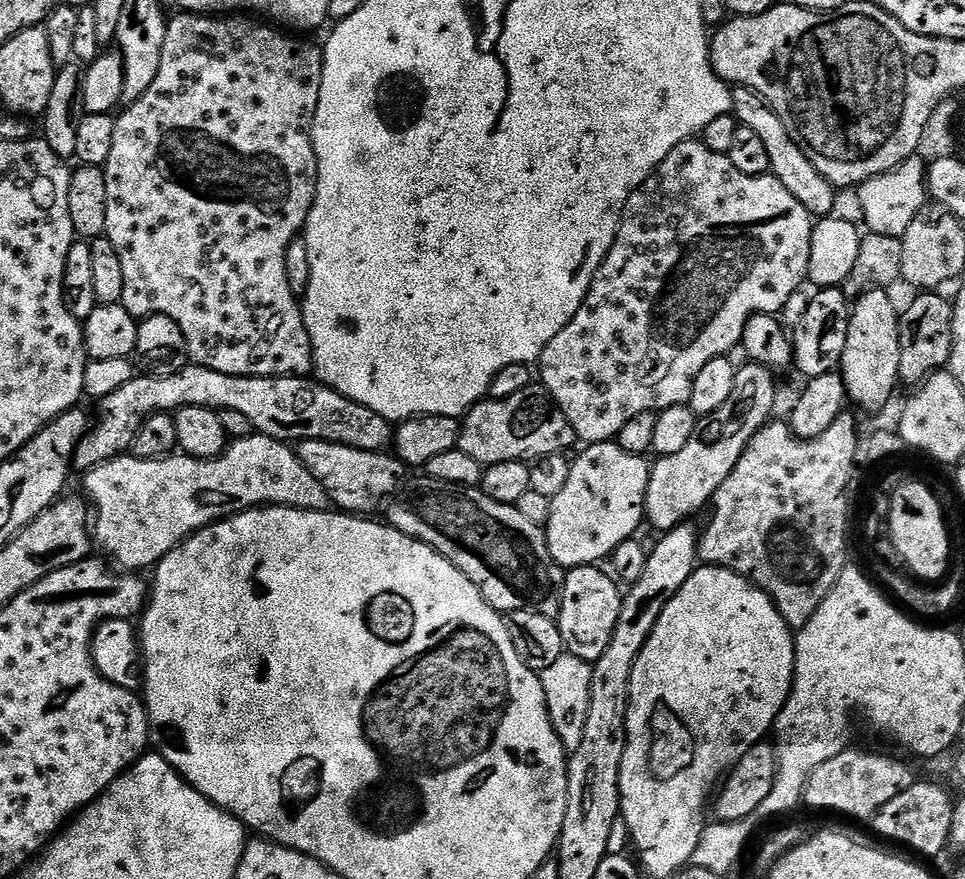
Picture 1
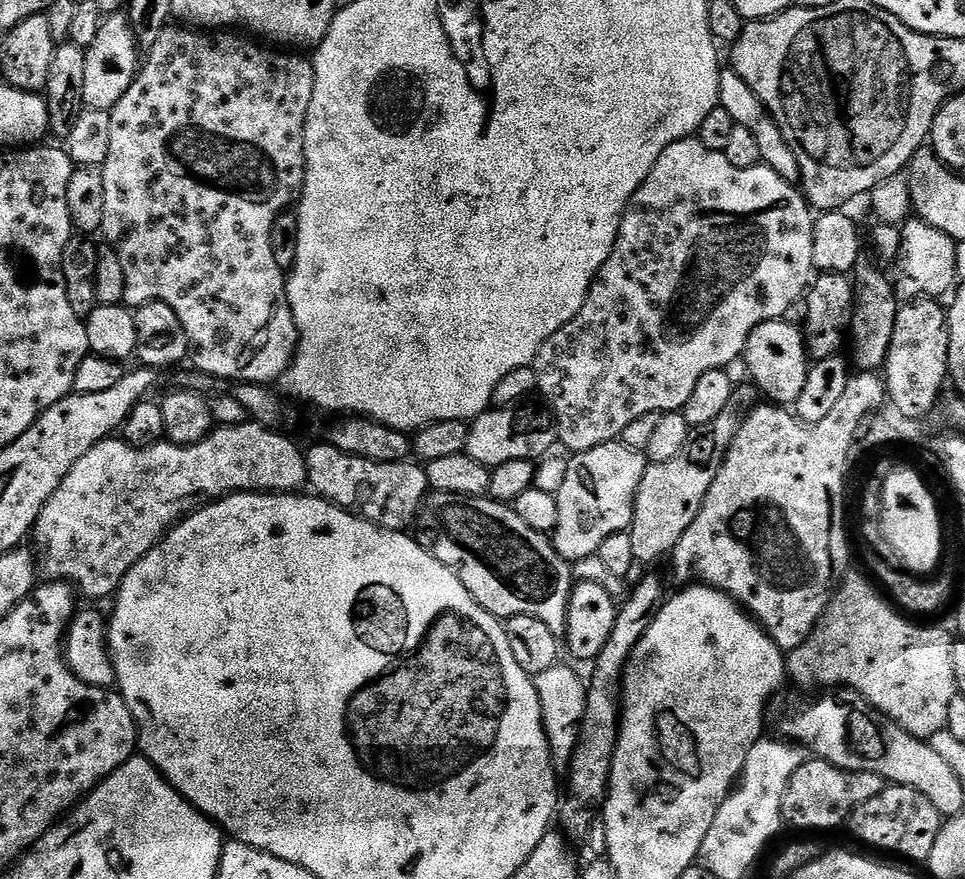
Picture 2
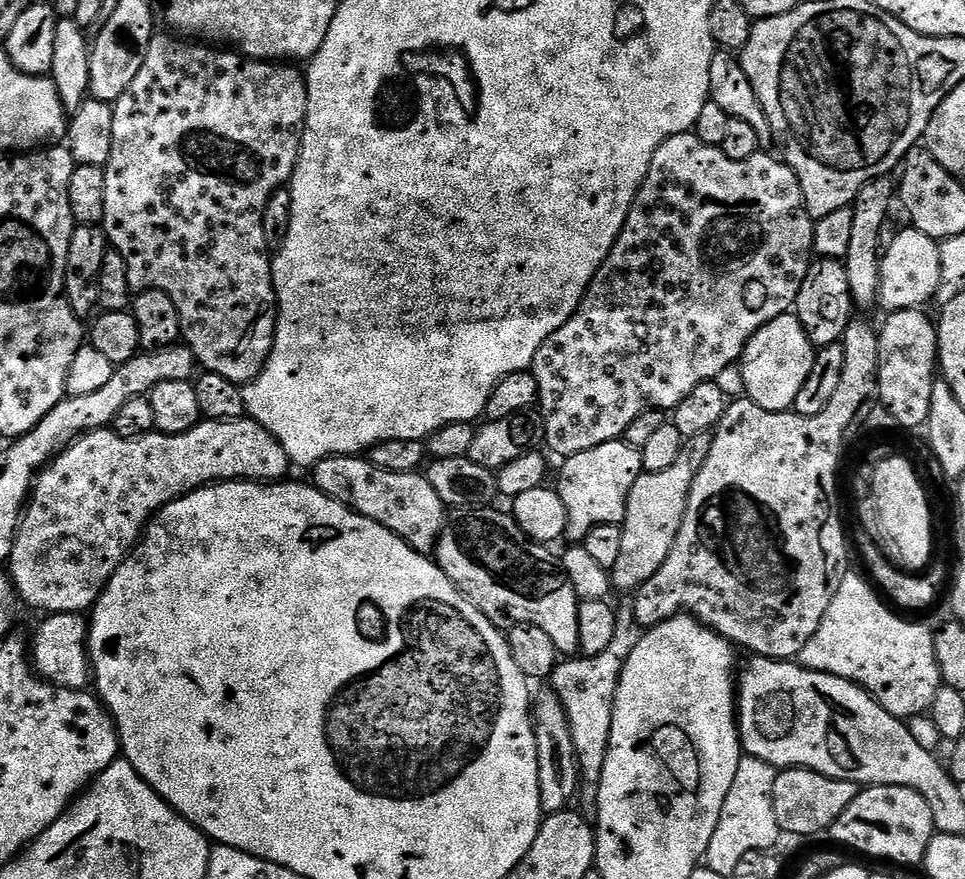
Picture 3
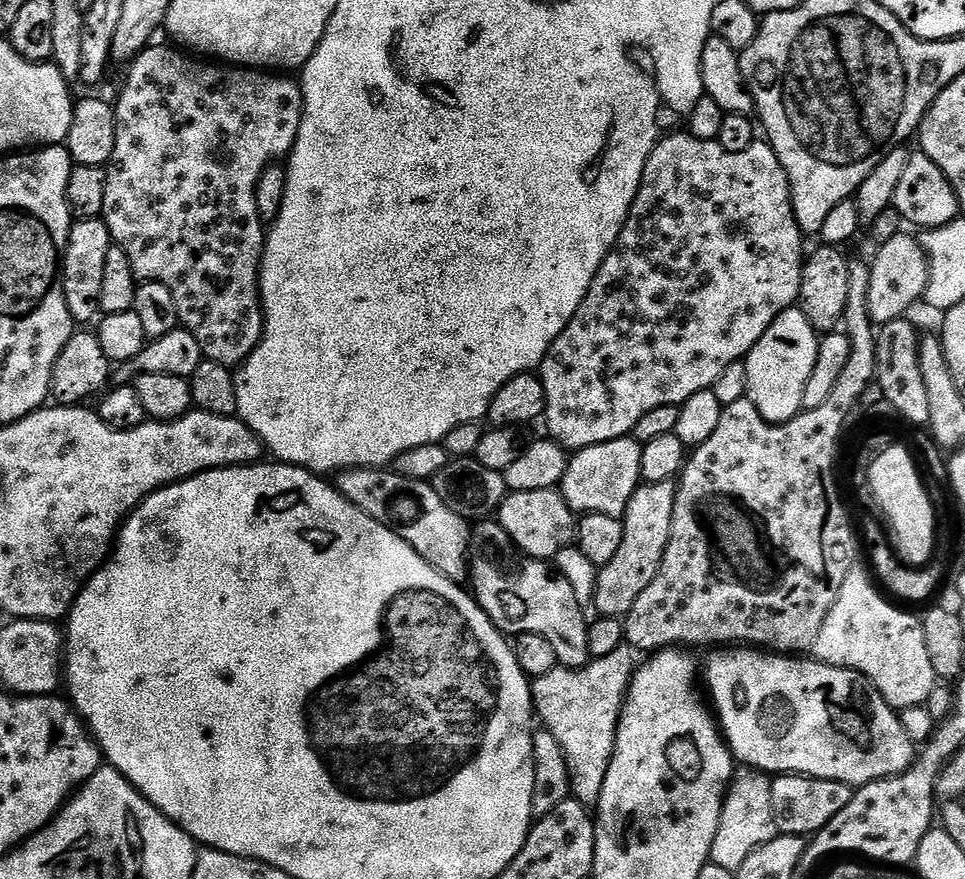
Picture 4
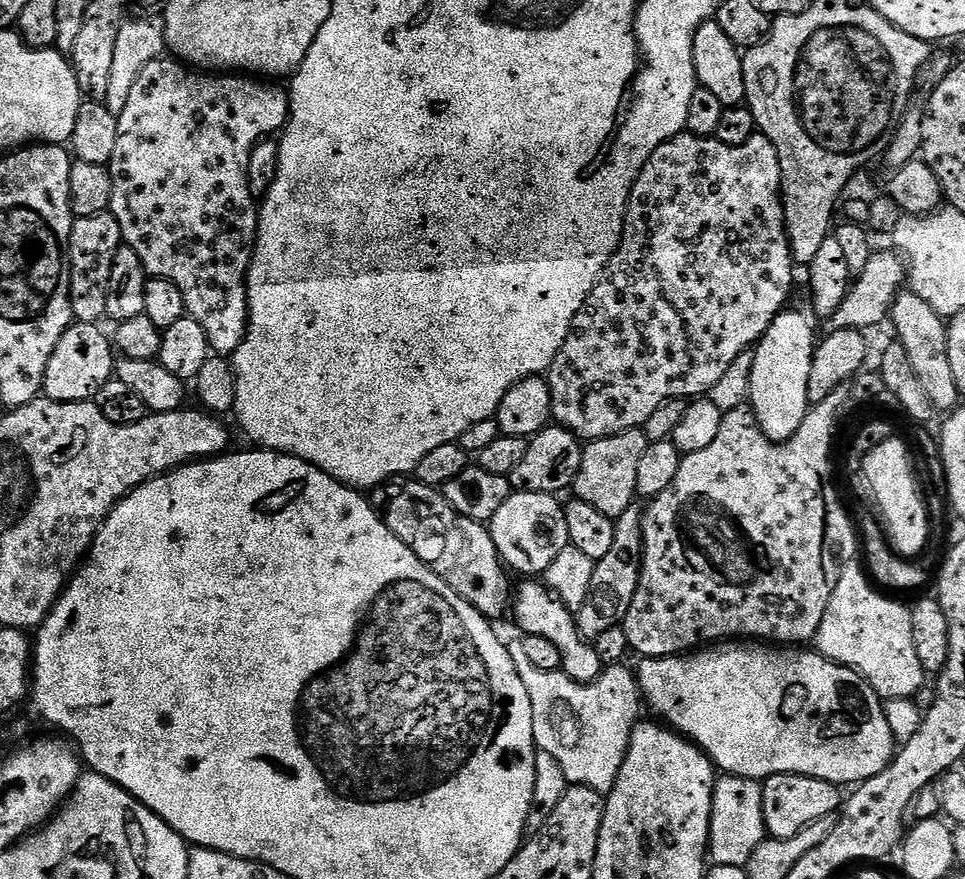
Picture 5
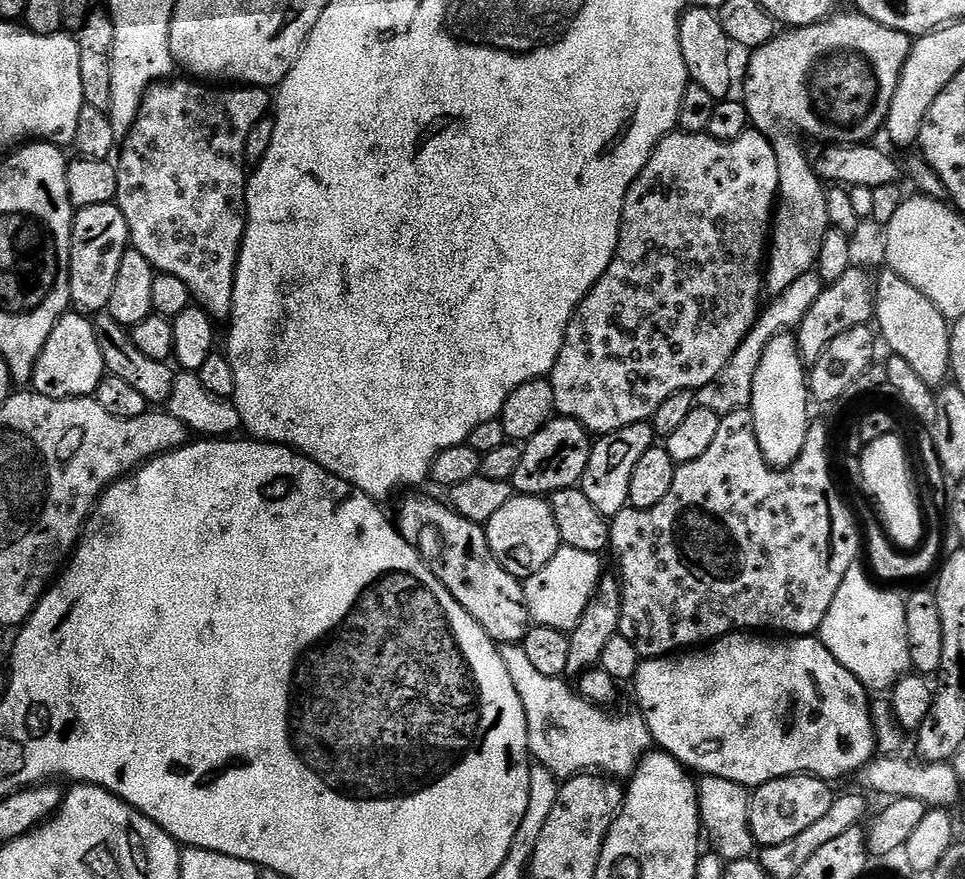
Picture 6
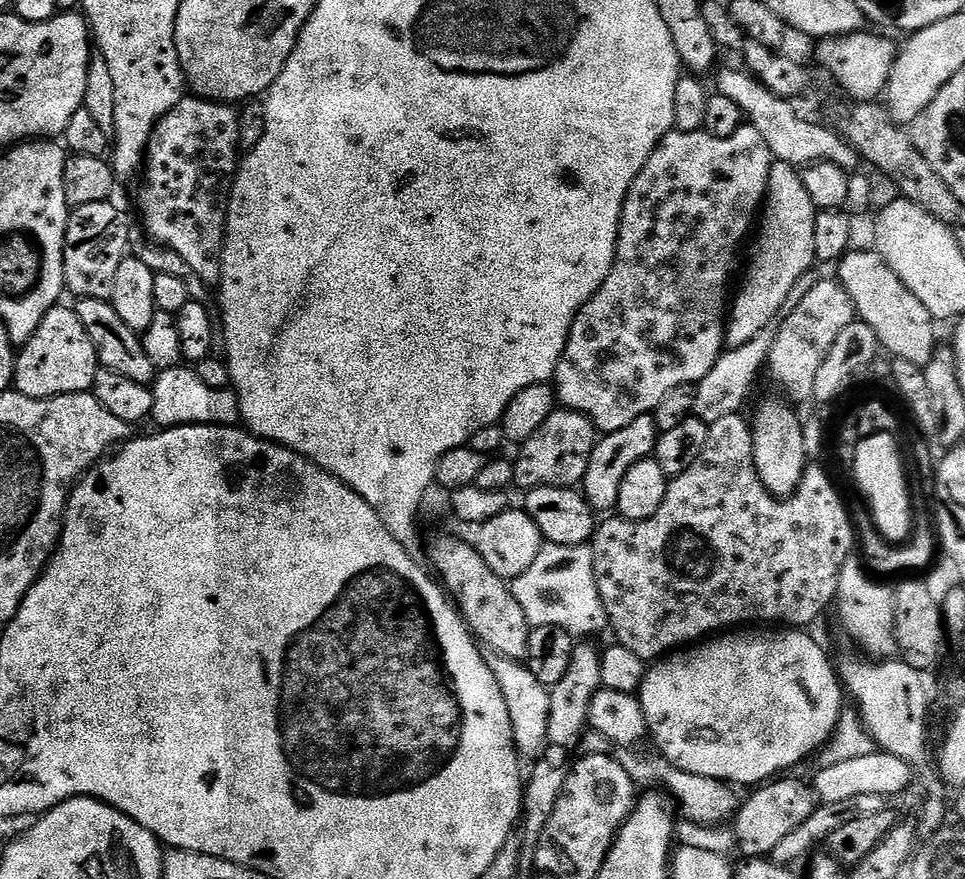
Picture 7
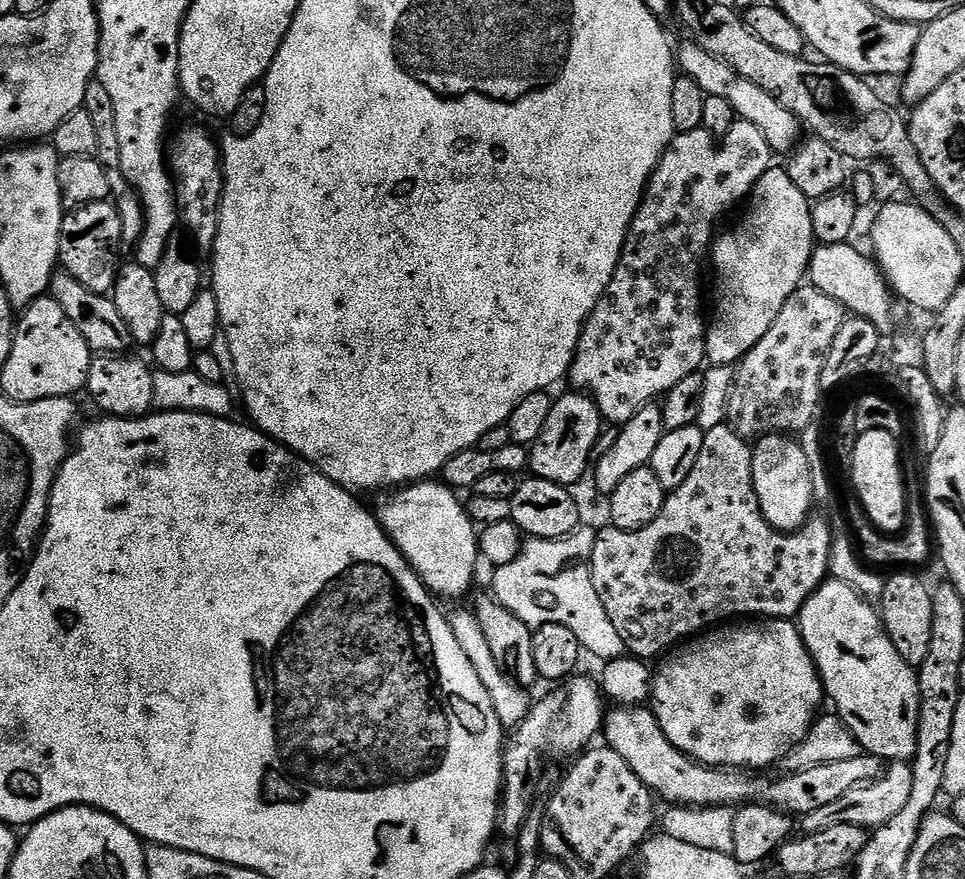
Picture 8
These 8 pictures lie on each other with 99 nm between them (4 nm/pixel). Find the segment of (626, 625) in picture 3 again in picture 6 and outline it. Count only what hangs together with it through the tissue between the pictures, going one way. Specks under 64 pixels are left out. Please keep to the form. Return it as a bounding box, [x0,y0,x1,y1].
[499,645,654,780]

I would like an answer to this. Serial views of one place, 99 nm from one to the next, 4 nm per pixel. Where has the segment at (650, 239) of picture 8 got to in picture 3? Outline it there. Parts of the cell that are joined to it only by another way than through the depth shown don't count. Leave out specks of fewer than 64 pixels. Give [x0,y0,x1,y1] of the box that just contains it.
[530,132,814,458]

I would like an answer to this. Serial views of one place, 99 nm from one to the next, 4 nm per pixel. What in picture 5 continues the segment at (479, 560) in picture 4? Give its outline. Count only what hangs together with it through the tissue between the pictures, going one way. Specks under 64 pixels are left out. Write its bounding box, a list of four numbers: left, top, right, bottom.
[514,578,602,683]

